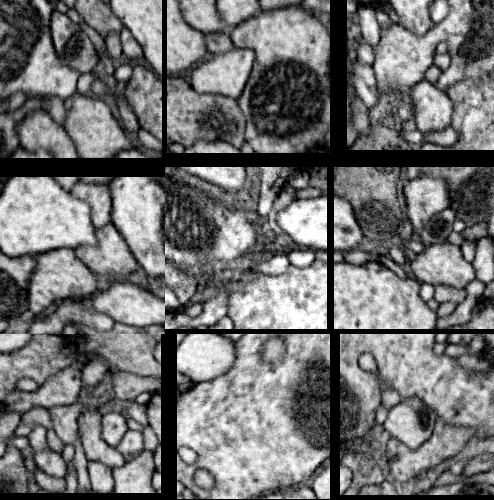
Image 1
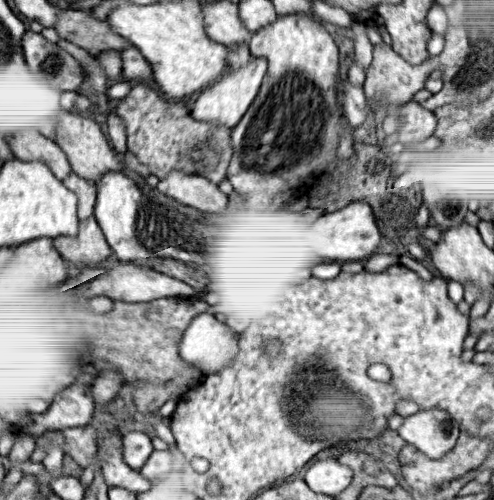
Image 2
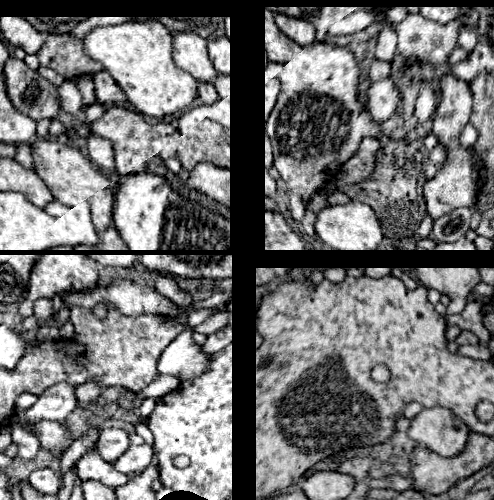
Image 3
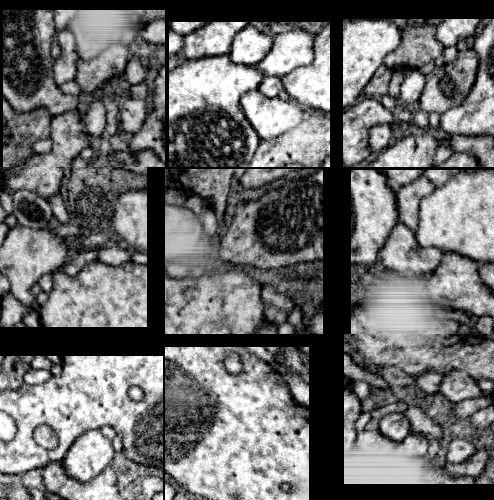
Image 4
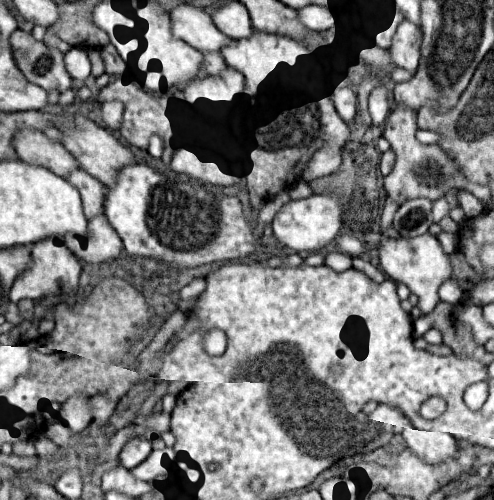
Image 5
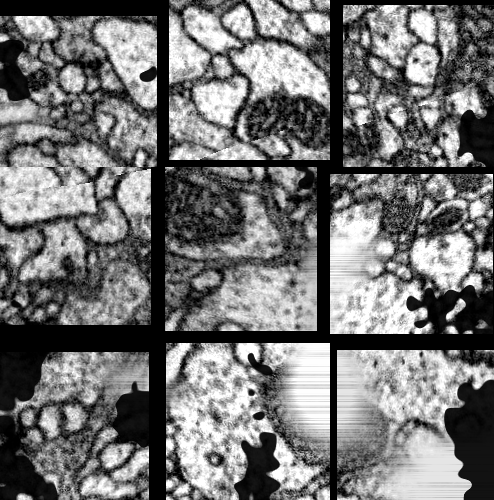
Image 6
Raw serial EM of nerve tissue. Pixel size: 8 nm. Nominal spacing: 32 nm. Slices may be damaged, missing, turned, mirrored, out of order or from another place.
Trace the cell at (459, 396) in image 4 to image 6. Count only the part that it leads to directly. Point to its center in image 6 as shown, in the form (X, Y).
(50, 419)

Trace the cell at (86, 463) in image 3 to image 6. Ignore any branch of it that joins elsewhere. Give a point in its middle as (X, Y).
(101, 486)

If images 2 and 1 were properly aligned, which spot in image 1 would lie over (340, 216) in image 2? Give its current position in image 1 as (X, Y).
(313, 205)

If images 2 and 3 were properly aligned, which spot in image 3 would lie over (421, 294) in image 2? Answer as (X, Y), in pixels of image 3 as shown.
(406, 298)

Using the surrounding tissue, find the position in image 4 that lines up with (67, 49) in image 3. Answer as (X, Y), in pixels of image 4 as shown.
(416, 41)

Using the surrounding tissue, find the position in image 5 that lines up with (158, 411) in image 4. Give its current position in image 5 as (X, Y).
(314, 388)

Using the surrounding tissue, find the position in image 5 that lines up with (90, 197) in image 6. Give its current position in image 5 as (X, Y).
(79, 218)

